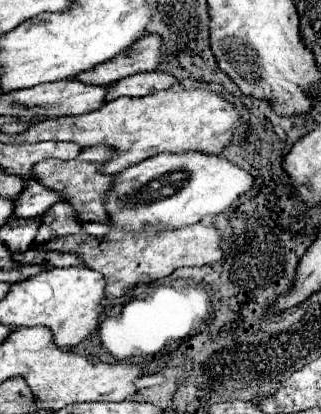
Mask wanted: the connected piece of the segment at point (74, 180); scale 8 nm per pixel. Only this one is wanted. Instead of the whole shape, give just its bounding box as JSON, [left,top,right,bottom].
[33,146,115,222]

